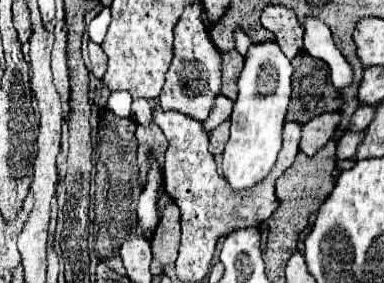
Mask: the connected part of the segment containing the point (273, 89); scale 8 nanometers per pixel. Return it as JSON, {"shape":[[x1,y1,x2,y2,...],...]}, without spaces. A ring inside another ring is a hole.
{"shape":[[276,43,252,45,238,79,238,99,232,111,230,141,224,149,222,171,232,189,250,189,260,183,274,167,282,149,284,115,292,95,292,65]]}

